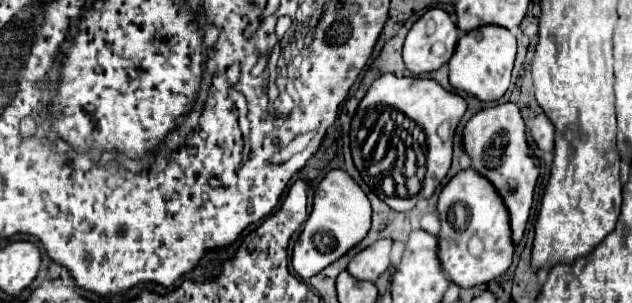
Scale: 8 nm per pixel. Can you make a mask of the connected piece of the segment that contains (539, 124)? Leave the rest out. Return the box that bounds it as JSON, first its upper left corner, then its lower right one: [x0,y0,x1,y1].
[530,114,554,152]

